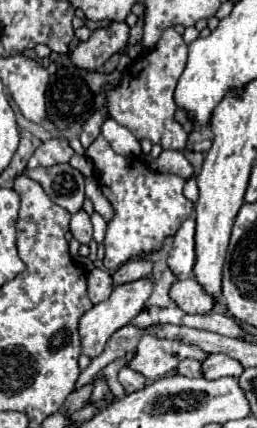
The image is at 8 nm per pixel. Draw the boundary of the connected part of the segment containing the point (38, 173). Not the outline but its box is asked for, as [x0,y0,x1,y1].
[27,164,85,214]

